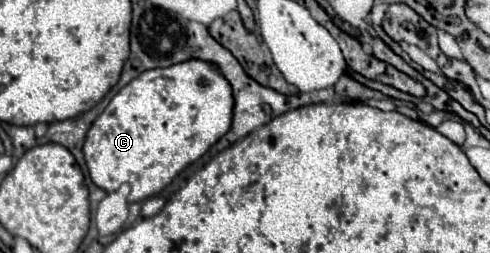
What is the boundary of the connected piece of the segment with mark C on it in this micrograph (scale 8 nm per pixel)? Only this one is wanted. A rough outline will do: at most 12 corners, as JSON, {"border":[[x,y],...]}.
{"border":[[144,71],[96,117],[94,185],[160,193],[230,129],[228,81]]}

